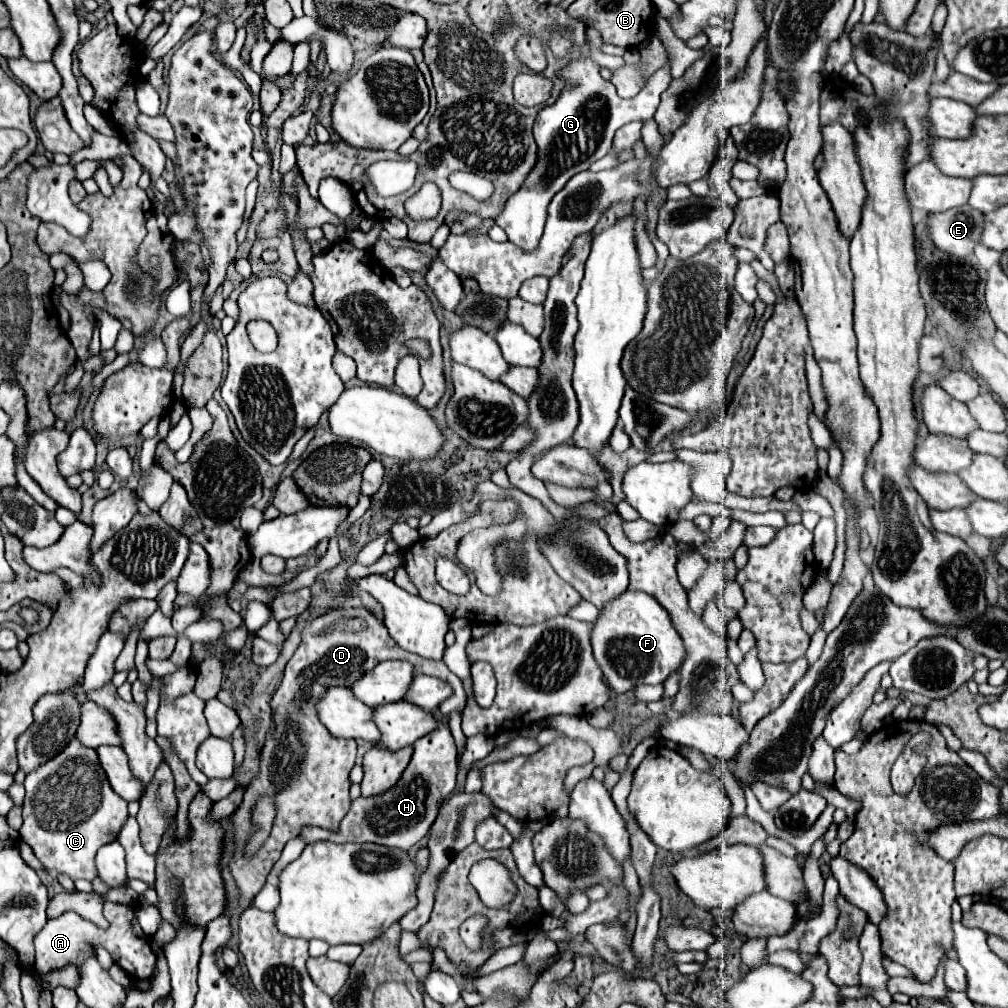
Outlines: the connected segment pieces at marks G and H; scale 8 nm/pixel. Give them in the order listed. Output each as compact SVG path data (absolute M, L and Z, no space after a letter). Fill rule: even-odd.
M585 42L579 48L579 56L557 72L557 78L563 82L563 90L555 104L545 106L533 124L533 136L537 142L537 162L523 186L507 200L501 214L495 218L495 224L501 226L509 240L525 250L533 250L539 244L543 234L543 224L547 220L547 208L551 198L571 180L571 176L587 170L593 162L601 160L611 152L611 142L615 130L631 120L649 120L655 116L659 106L659 96L671 84L671 60L667 58L651 78L649 84L633 98L621 100L609 80L603 80L599 74L599 64L591 56L591 46Z
M435 710L437 716L437 728L433 732L429 732L427 736L419 738L413 748L413 758L405 770L405 774L401 776L401 780L395 784L395 788L391 788L389 792L385 792L383 796L373 796L373 798L357 798L351 804L351 810L347 812L347 816L341 820L341 826L337 832L325 830L325 828L317 828L317 826L305 826L301 830L301 836L307 840L307 844L317 842L317 840L329 840L335 844L347 844L347 842L373 842L373 844L381 844L381 846L389 846L389 848L401 848L401 850L409 850L413 844L417 844L421 838L425 838L425 834L429 832L435 816L437 816L437 808L439 804L453 792L455 788L455 774L457 774L457 746L455 740L447 728L447 722L443 718L443 714L437 714L439 710Z

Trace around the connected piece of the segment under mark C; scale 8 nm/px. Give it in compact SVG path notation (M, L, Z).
M71 740L69 746L61 754L57 754L53 760L33 770L31 774L27 774L25 790L27 794L23 802L23 826L19 834L33 848L35 856L45 866L47 874L53 880L57 880L61 874L67 874L71 880L79 880L79 878L95 880L97 878L97 868L95 868L97 850L113 842L129 818L127 802L111 790L107 776L103 768L99 766L95 750L85 748L77 740Z

